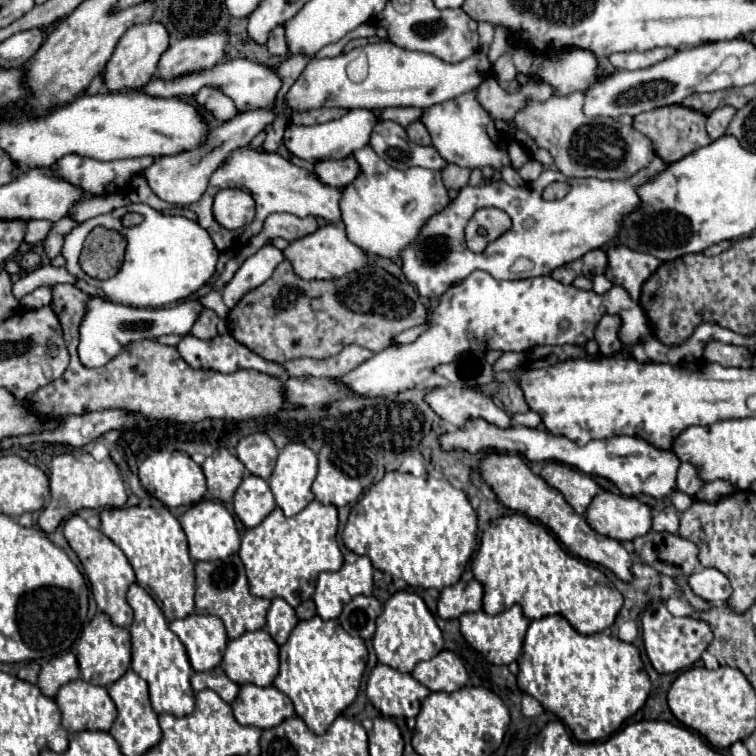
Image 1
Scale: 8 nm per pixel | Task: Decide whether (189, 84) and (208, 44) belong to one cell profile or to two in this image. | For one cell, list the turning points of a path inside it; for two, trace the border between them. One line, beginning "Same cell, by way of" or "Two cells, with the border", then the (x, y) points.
Two cells, with the border (154, 77), (164, 79), (164, 81), (177, 79), (178, 77), (188, 75), (188, 73), (212, 69), (214, 65), (221, 64), (227, 58)

